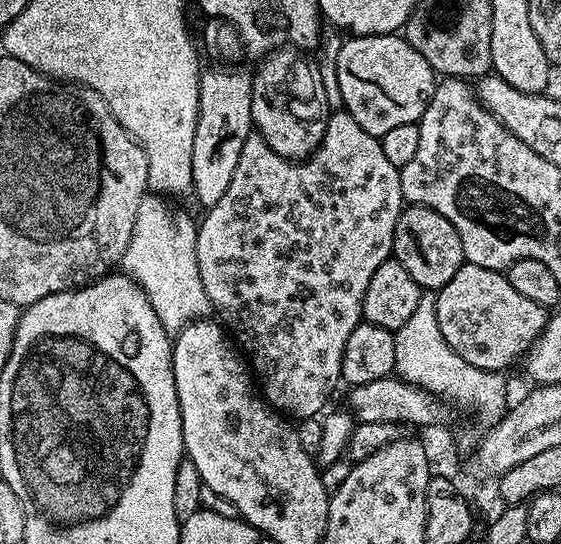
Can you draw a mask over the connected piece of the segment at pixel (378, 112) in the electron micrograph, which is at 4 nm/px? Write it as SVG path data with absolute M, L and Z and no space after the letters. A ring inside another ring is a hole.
M401 35L388 36L350 36L343 39L342 49L336 58L336 78L340 78L340 94L342 95L342 108L368 134L381 138L396 126L417 124L422 119L424 110L434 93L436 73L433 66Z

